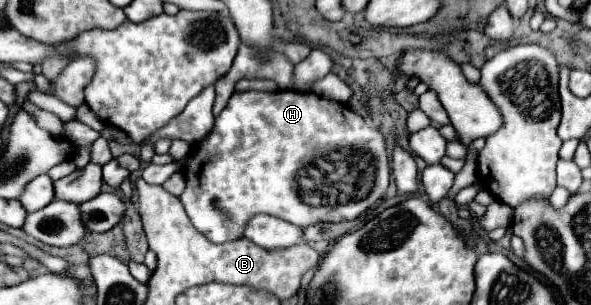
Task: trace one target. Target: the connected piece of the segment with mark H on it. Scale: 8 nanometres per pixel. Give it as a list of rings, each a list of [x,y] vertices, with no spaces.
[[[246,90],[246,92],[234,92],[228,100],[224,112],[216,118],[216,124],[206,136],[206,140],[196,144],[194,154],[190,156],[190,164],[186,164],[186,190],[182,192],[180,200],[184,204],[184,210],[190,218],[190,222],[212,242],[222,244],[228,240],[238,240],[242,236],[244,224],[254,214],[270,214],[276,218],[282,218],[286,222],[292,222],[296,226],[308,226],[320,220],[326,222],[342,222],[342,220],[354,220],[368,208],[372,208],[386,192],[388,180],[390,180],[390,168],[388,168],[388,154],[386,154],[386,140],[384,134],[378,128],[372,128],[358,112],[354,112],[350,106],[344,106],[334,100],[326,100],[314,92],[290,92],[290,90],[278,90],[278,92],[260,92],[260,90]]]

